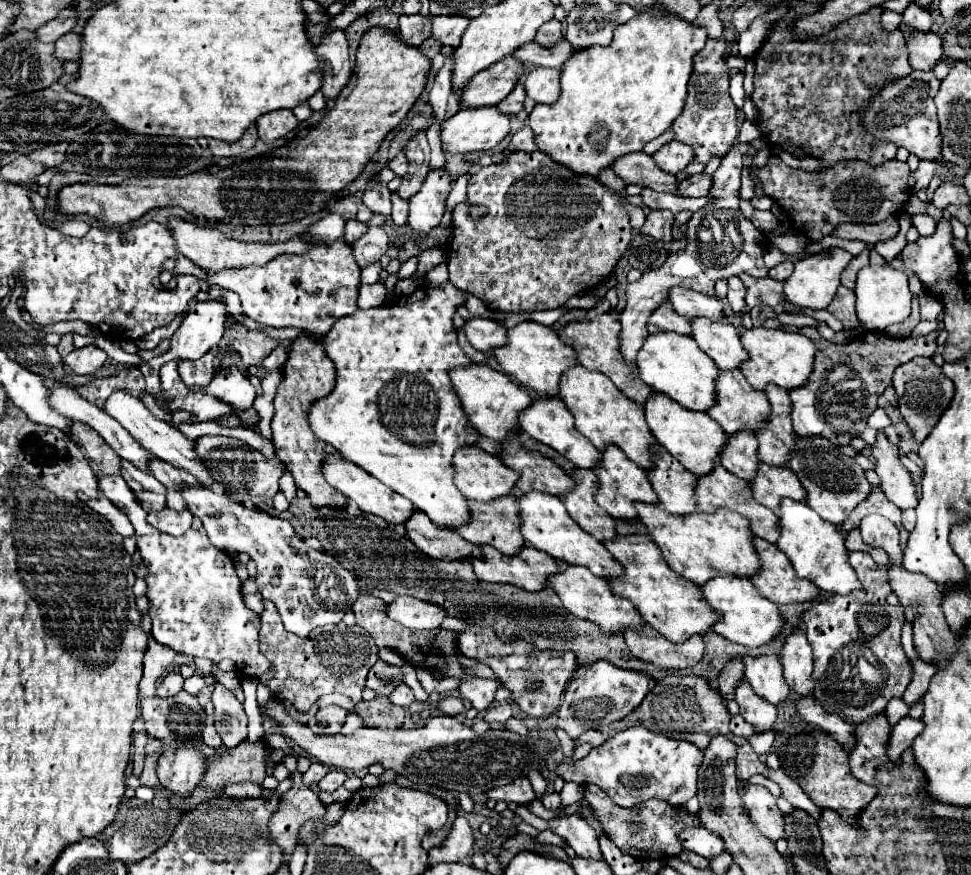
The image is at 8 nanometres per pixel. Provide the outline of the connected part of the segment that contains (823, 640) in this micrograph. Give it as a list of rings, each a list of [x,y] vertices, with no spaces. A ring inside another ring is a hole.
[[[850,552],[850,564],[856,570],[864,590],[846,596],[830,594],[818,598],[812,610],[802,616],[802,622],[806,626],[808,642],[814,650],[814,682],[816,682],[814,698],[830,714],[840,714],[852,724],[862,724],[878,714],[884,714],[886,704],[892,698],[902,698],[906,686],[912,680],[912,668],[900,646],[900,630],[904,624],[904,614],[880,612],[880,602],[886,602],[886,596],[892,592],[888,584],[888,566],[876,564],[868,552]]]

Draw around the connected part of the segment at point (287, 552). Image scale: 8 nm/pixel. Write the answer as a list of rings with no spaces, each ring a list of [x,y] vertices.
[[[188,486],[182,490],[182,496],[188,502],[188,510],[202,520],[216,548],[236,548],[236,552],[246,552],[258,562],[258,592],[276,604],[286,632],[306,638],[314,628],[338,624],[356,602],[358,580],[342,568],[336,558],[308,548],[288,520],[274,518],[266,512],[254,512],[236,504],[230,496],[216,494],[202,486]]]

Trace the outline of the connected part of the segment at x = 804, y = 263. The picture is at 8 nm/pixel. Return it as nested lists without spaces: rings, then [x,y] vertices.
[[[832,248],[832,254],[826,252],[826,254],[810,256],[810,258],[796,262],[794,274],[784,282],[784,300],[790,306],[794,306],[792,310],[786,310],[786,312],[798,314],[802,310],[824,310],[832,302],[836,288],[840,286],[840,272],[846,268],[850,260],[852,260],[852,254],[840,248]]]

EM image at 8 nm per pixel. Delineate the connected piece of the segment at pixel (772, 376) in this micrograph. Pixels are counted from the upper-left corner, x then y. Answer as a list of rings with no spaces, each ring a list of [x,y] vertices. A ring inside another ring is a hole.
[[[752,328],[744,330],[740,336],[744,350],[750,354],[750,360],[744,364],[742,374],[756,390],[764,390],[766,384],[778,384],[786,390],[802,388],[808,384],[810,374],[814,370],[814,356],[816,346],[804,334],[788,334],[782,330],[766,330],[766,328]]]

